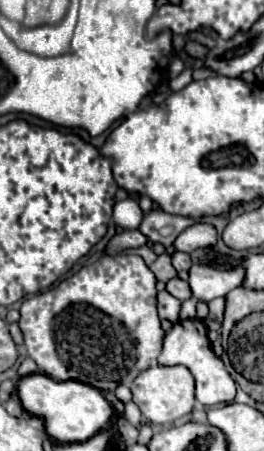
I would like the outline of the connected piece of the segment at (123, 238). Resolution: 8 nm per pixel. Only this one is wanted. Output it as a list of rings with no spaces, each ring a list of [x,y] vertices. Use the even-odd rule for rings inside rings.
[[[124,230],[124,232],[116,234],[116,236],[108,242],[106,254],[114,256],[114,254],[120,254],[120,252],[124,252],[124,250],[128,250],[128,248],[144,246],[146,240],[148,240],[148,238],[146,238],[144,234],[140,234],[138,230]]]

